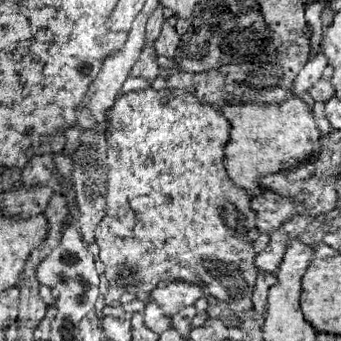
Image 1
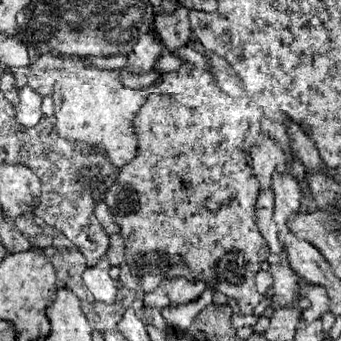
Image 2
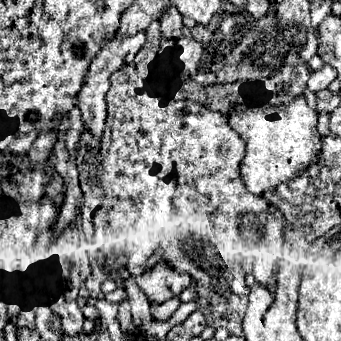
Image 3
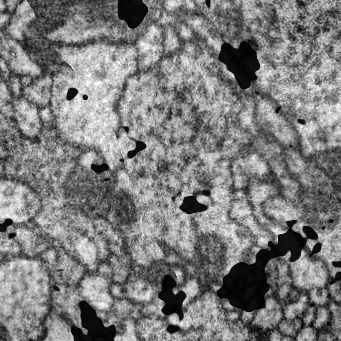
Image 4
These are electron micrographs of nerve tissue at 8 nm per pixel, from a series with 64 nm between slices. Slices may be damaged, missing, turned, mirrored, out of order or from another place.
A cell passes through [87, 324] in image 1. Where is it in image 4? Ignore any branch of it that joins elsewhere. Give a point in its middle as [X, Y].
[269, 315]

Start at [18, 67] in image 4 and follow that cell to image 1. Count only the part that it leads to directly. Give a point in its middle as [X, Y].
[310, 72]

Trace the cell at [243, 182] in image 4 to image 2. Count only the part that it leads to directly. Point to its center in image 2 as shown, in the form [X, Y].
[268, 158]

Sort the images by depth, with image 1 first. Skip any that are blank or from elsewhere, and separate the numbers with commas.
1, 3, 2, 4

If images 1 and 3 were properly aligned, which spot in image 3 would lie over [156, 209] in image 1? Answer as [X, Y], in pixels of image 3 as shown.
[159, 194]

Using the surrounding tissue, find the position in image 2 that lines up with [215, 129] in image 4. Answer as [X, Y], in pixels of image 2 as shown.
[236, 134]

